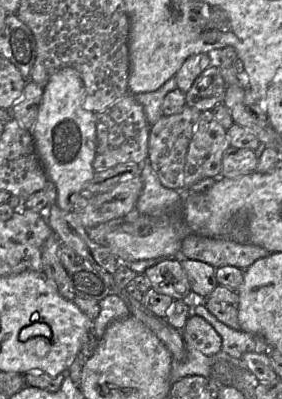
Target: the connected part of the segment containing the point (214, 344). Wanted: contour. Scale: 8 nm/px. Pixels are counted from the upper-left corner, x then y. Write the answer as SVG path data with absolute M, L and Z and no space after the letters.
M190 316L181 334L187 349L196 349L206 356L212 356L221 351L221 336L208 321L200 316Z

